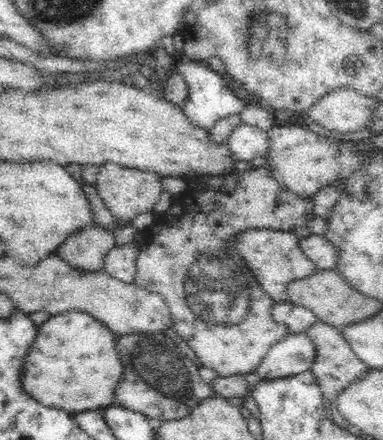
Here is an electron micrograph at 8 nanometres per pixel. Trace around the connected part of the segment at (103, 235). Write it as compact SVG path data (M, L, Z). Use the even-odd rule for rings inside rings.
M94 224L74 233L73 236L66 237L55 253L66 261L71 269L97 273L104 270L102 263L114 245L114 233Z

